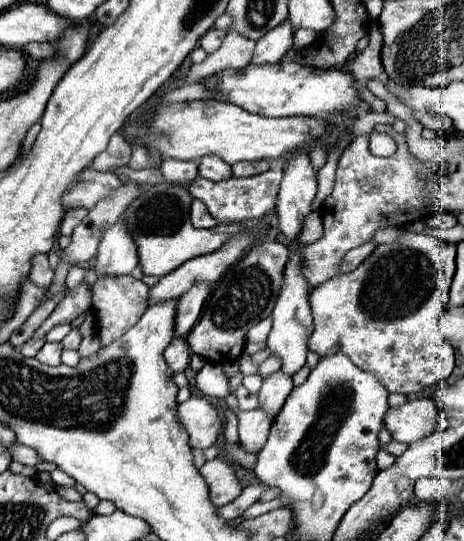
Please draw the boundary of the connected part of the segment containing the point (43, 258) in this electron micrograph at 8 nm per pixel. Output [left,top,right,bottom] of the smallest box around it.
[29,254,53,288]

